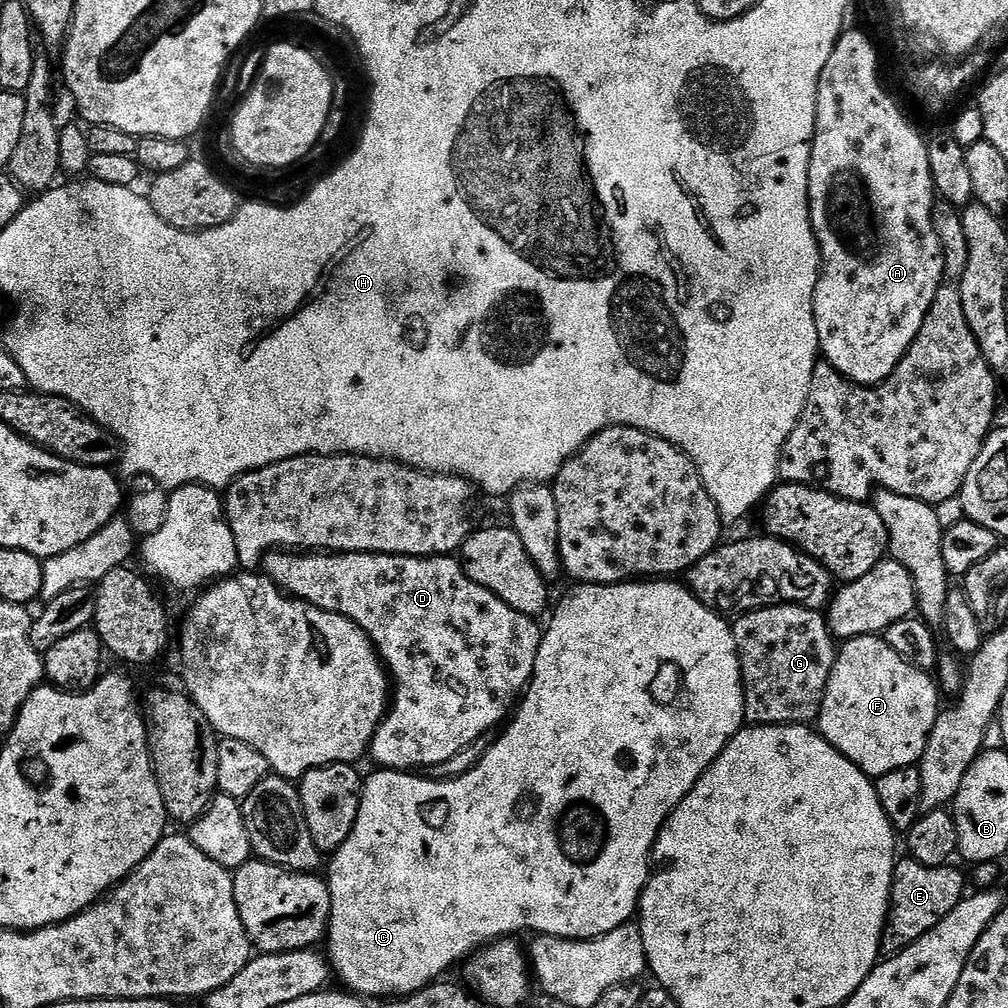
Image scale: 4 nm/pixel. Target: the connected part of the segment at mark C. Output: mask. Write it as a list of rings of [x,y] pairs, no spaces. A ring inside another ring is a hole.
[[[648,578],[643,582],[625,582],[623,584],[582,584],[577,583],[576,588],[572,588],[556,604],[556,613],[552,616],[548,628],[543,629],[540,645],[538,646],[538,658],[534,662],[532,678],[528,681],[528,687],[522,693],[522,699],[515,709],[514,715],[507,721],[508,729],[493,742],[489,748],[483,749],[482,755],[477,760],[475,766],[466,770],[460,776],[450,776],[447,778],[431,778],[427,780],[427,775],[413,774],[408,770],[376,770],[372,777],[365,779],[360,793],[360,809],[358,818],[342,846],[336,849],[331,857],[332,865],[326,871],[328,889],[330,890],[330,902],[332,909],[328,914],[328,930],[326,933],[326,956],[330,961],[331,971],[341,980],[343,987],[349,993],[361,998],[367,996],[384,996],[383,998],[403,998],[411,996],[413,992],[422,990],[426,985],[439,981],[440,976],[447,968],[452,968],[456,963],[463,961],[475,950],[479,950],[492,943],[493,940],[501,938],[512,938],[515,932],[528,932],[527,934],[539,934],[541,936],[557,936],[563,940],[593,940],[602,934],[610,934],[610,930],[618,930],[618,926],[629,923],[637,915],[640,906],[640,896],[644,893],[644,887],[648,884],[650,869],[648,864],[652,860],[652,847],[656,844],[658,834],[663,830],[664,824],[668,821],[668,816],[690,794],[690,790],[702,778],[702,774],[718,758],[720,751],[736,736],[741,728],[745,727],[744,720],[744,696],[746,697],[746,680],[740,676],[740,656],[736,653],[736,640],[732,637],[732,628],[725,617],[717,612],[710,611],[683,583],[673,582],[668,578]]]

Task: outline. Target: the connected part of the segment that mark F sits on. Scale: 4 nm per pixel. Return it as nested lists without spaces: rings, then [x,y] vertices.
[[[879,635],[859,636],[847,641],[837,651],[836,661],[822,698],[818,731],[824,739],[854,762],[870,778],[879,778],[899,768],[919,765],[928,745],[932,727],[942,711],[942,693],[937,681],[927,672],[919,672],[906,663]]]

